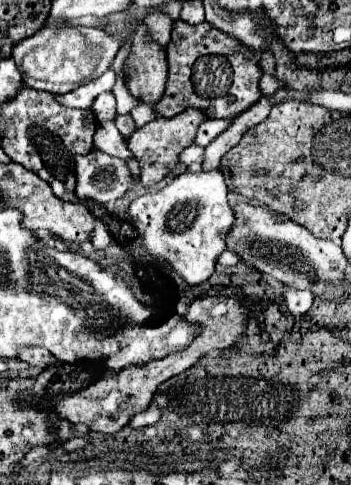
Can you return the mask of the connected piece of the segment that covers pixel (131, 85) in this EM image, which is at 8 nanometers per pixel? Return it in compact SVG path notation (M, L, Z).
M141 23L133 35L131 53L127 57L129 69L125 71L125 83L133 97L143 103L153 103L163 95L167 79L165 49L149 41L147 27Z

